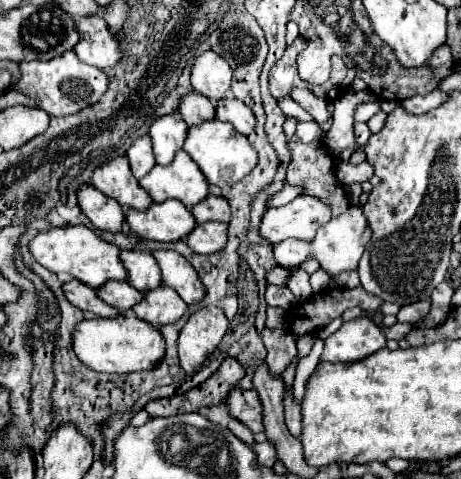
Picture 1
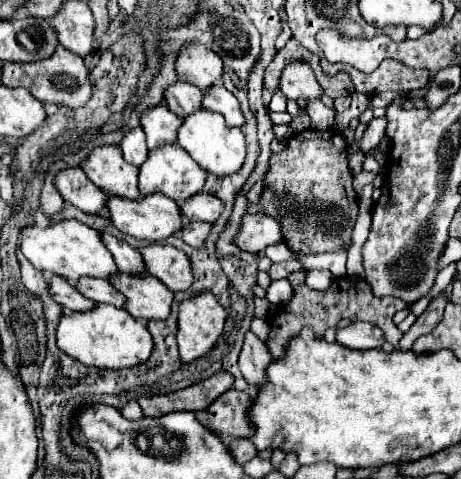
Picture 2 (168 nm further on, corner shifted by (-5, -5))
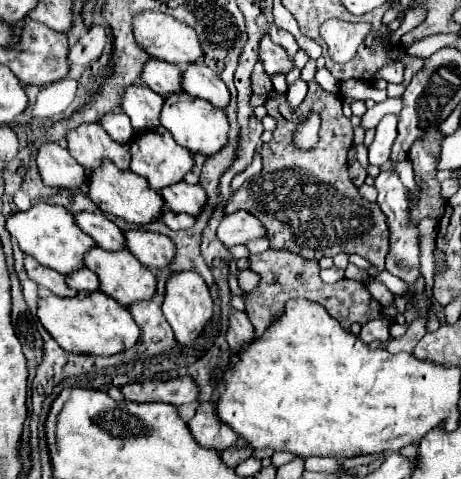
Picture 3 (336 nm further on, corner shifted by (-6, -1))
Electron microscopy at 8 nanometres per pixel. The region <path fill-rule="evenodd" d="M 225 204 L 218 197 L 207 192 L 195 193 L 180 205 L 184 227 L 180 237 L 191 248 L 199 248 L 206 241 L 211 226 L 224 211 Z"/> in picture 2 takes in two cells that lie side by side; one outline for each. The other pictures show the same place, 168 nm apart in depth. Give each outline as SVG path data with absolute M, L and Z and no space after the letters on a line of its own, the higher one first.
M207 192L195 193L180 205L181 218L184 224L207 222L213 224L224 211L225 204L218 197Z
M191 222L190 224L184 224L179 234L187 245L191 245L191 248L199 248L206 241L211 226L212 224L207 222Z

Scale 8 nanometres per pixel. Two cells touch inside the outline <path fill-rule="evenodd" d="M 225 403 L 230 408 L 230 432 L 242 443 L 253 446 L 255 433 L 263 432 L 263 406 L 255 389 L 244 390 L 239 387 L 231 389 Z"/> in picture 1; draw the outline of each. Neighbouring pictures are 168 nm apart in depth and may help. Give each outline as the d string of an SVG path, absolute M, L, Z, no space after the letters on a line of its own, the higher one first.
M235 387L231 389L225 403L229 405L231 417L246 424L253 433L263 432L263 406L255 389L244 390Z
M230 417L230 421L227 425L227 428L229 428L230 432L232 432L234 436L237 436L239 440L242 440L242 443L246 443L248 444L248 446L253 446L255 444L255 433L251 432L250 428L247 428L246 424L239 423L238 419Z

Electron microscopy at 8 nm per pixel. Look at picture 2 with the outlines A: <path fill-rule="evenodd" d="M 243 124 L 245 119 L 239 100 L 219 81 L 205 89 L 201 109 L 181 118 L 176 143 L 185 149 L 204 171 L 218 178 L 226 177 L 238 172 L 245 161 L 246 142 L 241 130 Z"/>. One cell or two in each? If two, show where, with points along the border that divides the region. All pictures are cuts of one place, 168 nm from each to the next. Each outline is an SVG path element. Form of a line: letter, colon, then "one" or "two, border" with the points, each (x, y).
A: two, border (202, 105), (204, 108), (217, 112), (231, 126), (240, 128)

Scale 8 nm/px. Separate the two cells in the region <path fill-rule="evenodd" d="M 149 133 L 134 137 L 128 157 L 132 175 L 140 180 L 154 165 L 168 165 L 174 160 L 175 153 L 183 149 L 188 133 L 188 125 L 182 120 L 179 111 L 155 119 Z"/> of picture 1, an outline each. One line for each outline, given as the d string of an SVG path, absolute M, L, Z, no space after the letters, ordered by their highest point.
M179 111L155 119L149 127L150 139L157 164L168 165L175 153L183 149L188 133L188 125Z
M150 135L134 137L129 148L125 156L128 157L132 175L139 181L156 165Z

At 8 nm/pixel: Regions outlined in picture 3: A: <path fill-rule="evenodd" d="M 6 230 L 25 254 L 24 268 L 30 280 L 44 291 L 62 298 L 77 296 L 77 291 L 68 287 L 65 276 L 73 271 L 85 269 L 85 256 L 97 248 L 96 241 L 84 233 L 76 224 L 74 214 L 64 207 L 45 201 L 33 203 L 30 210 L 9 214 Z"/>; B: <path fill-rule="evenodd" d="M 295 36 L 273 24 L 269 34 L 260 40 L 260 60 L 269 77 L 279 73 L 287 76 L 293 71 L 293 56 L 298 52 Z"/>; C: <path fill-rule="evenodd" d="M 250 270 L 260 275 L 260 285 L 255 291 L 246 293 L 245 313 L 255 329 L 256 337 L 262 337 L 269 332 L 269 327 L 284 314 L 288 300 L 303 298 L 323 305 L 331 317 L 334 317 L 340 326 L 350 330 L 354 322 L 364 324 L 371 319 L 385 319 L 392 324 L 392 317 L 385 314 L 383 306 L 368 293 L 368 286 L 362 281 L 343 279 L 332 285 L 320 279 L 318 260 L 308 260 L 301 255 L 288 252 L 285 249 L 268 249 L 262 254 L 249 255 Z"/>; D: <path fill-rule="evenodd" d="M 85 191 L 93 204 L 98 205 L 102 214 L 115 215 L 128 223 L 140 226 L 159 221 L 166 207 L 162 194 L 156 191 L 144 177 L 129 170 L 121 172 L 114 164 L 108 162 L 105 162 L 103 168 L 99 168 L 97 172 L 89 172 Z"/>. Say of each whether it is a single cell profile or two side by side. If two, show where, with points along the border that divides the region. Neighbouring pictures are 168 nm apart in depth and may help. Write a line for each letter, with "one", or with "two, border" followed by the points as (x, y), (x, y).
A: two, border (25, 256), (31, 256), (41, 264), (50, 266), (64, 276)
B: two, border (268, 34), (274, 42), (283, 46), (292, 56)
C: one
D: one

